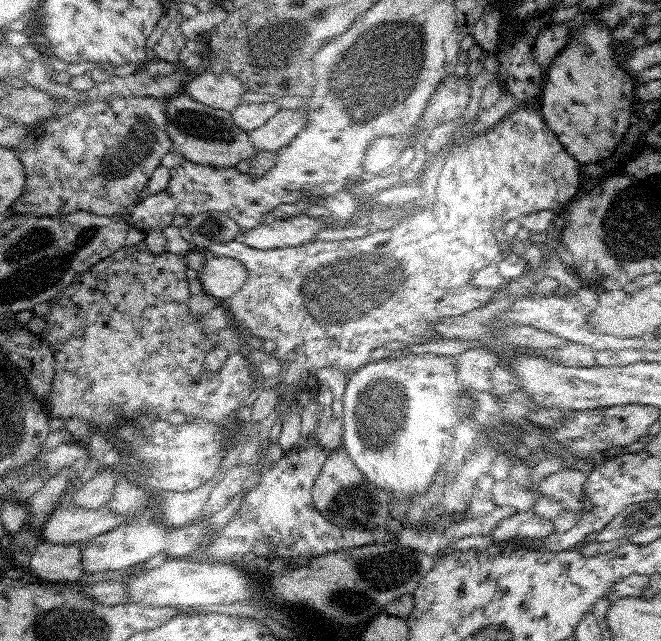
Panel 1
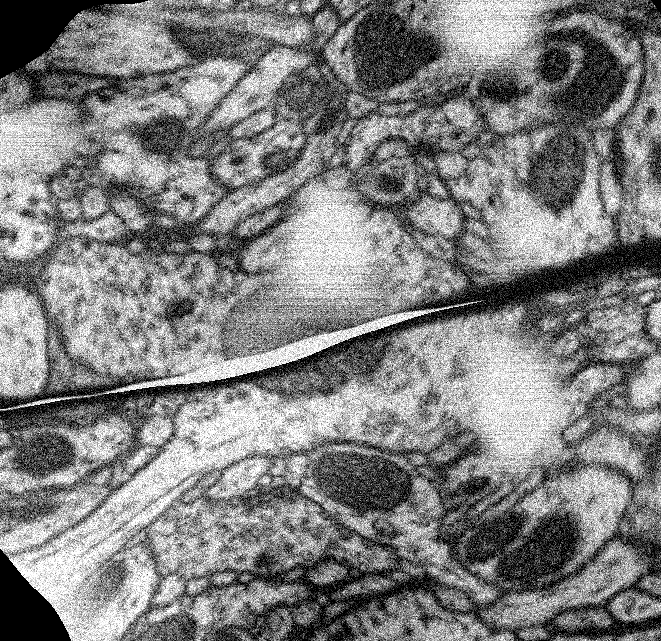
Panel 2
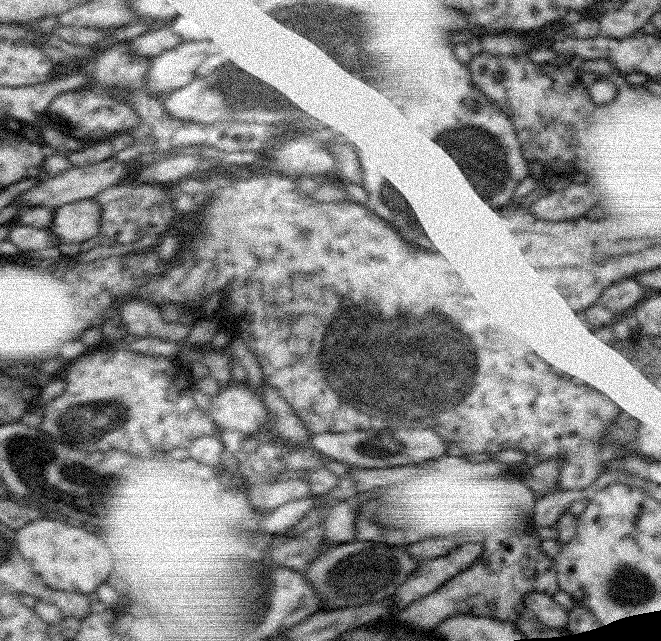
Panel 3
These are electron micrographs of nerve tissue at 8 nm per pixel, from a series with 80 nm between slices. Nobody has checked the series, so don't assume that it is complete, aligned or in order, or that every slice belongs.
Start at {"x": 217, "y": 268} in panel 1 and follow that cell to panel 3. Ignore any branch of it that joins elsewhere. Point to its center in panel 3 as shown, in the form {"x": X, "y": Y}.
{"x": 237, "y": 407}

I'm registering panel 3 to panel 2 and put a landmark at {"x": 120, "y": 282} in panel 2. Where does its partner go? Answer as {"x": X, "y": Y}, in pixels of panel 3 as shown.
{"x": 554, "y": 440}

